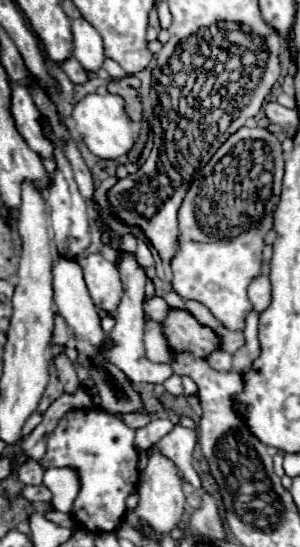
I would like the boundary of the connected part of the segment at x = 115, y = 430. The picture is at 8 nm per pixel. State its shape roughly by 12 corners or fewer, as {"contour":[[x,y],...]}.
{"contour":[[68,411],[42,467],[74,467],[72,517],[114,531],[136,491],[136,431]]}

